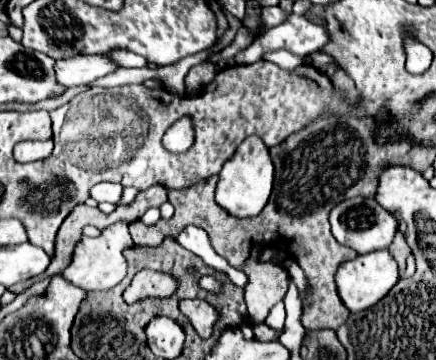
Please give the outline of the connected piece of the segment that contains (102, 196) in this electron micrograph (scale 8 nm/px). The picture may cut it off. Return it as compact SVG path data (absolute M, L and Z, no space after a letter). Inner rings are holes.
M101 182L101 184L95 184L91 188L91 198L97 200L97 202L119 202L121 198L121 192L123 192L123 186L121 184L115 184L115 182Z

